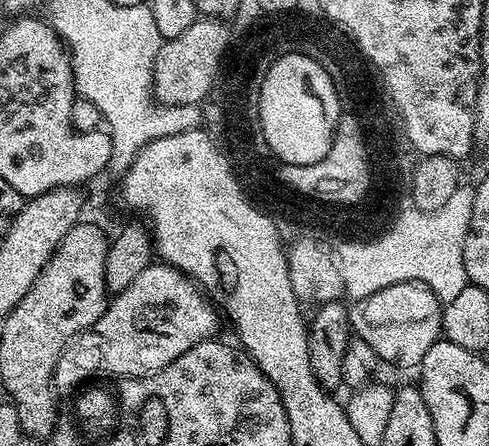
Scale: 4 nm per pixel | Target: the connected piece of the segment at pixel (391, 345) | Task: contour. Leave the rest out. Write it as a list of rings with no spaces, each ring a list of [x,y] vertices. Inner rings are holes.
[[[411,280],[355,299],[348,308],[348,320],[355,337],[366,341],[381,363],[415,369],[430,346],[441,337],[442,312],[441,301],[429,290],[428,284]]]

